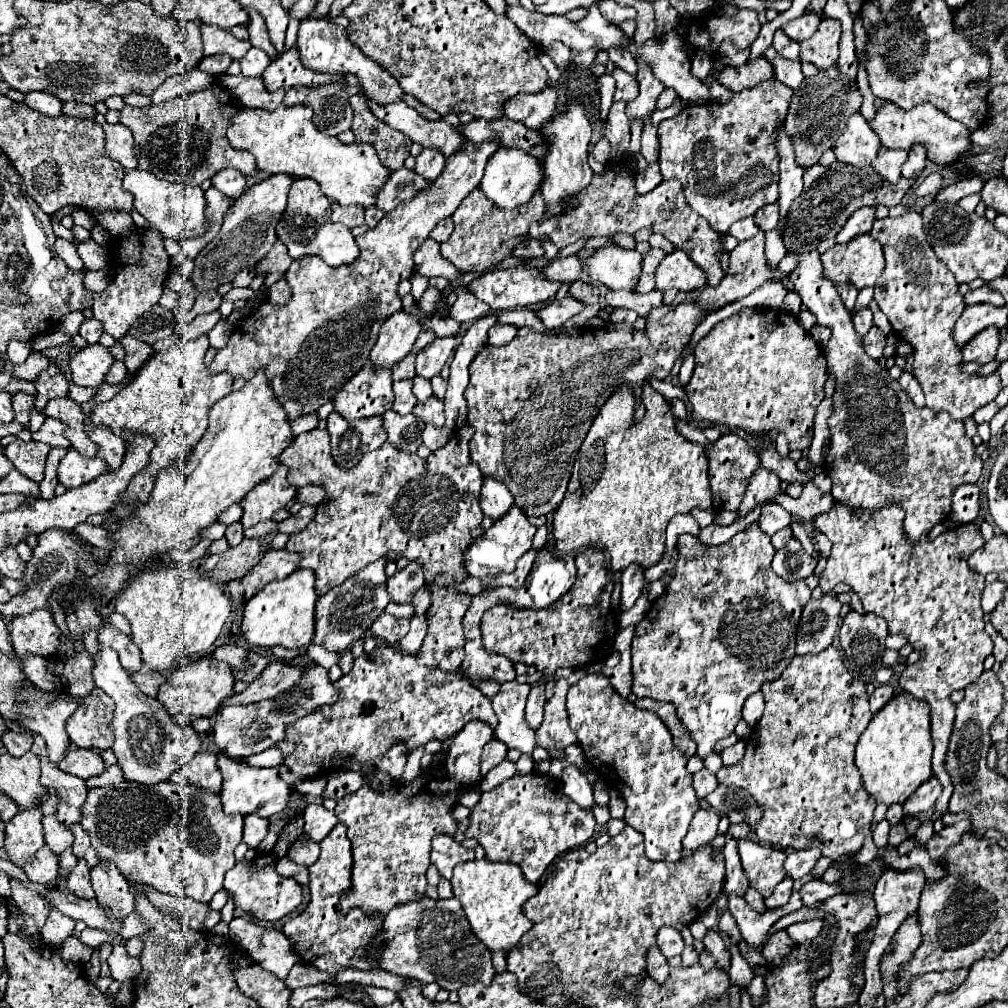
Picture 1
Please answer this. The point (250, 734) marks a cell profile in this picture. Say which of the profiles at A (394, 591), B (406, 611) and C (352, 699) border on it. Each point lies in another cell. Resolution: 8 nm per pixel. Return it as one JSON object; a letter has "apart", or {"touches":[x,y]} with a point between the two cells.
{"A":"apart","B":"apart","C":{"touches":[312,712]}}

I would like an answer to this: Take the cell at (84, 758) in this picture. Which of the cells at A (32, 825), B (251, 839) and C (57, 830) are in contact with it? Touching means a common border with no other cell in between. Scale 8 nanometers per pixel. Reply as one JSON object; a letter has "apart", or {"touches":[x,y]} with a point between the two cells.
{"A":"apart","B":"apart","C":"apart"}

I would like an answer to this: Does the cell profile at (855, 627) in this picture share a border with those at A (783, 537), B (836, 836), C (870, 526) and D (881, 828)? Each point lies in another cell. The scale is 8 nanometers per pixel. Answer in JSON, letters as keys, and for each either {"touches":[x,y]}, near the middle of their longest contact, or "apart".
{"A":"apart","B":{"touches":[847,669]},"C":{"touches":[883,619]},"D":"apart"}

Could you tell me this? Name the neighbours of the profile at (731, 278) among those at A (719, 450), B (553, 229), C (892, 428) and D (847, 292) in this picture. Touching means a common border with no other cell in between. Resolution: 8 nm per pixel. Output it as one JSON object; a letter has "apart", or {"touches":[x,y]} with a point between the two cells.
{"A":"apart","B":{"touches":[719,282]},"C":{"touches":[789,282]},"D":"apart"}

